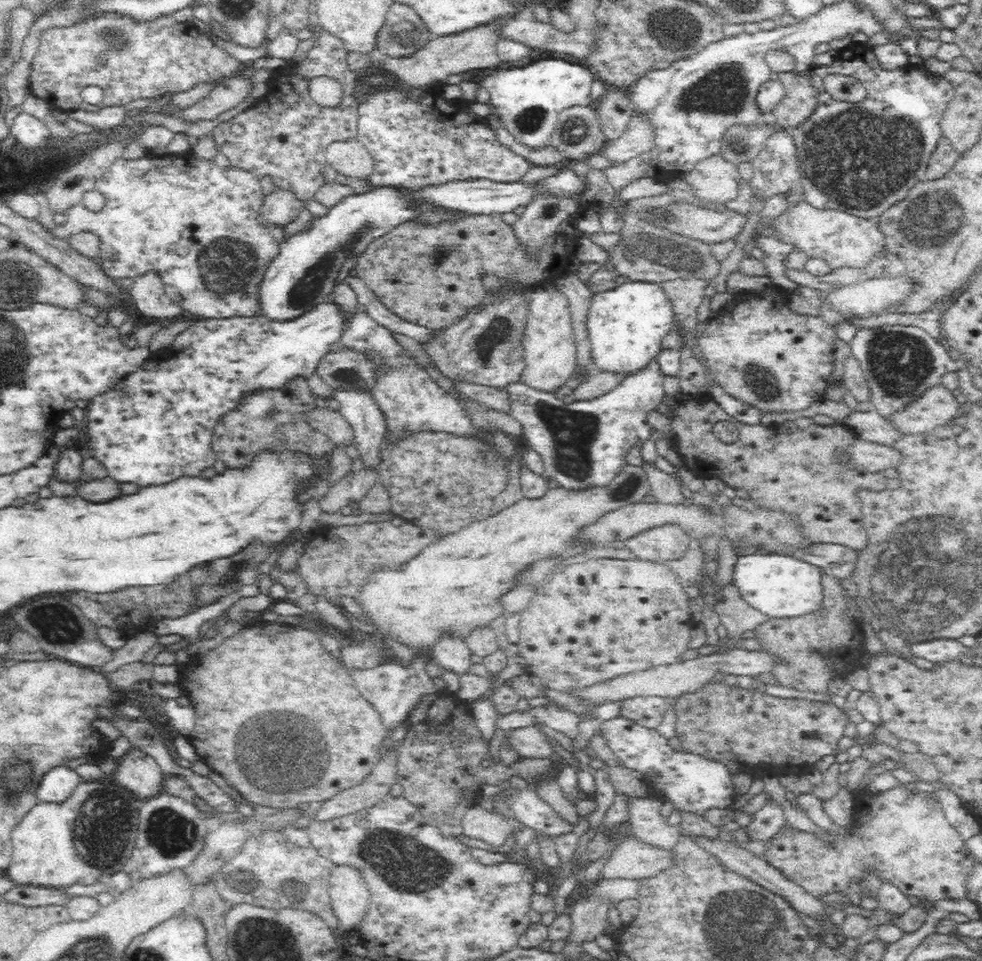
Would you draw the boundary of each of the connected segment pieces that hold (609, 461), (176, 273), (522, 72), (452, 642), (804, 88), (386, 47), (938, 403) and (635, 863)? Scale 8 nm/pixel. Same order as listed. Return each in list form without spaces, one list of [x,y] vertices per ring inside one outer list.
[[[654,360],[654,362],[650,362],[644,370],[640,370],[638,374],[626,376],[626,378],[624,378],[624,380],[622,380],[614,390],[604,394],[604,396],[594,398],[594,400],[582,400],[580,402],[573,401],[571,404],[566,404],[566,402],[563,402],[555,395],[548,395],[548,393],[536,391],[522,383],[520,380],[512,381],[511,383],[504,385],[504,388],[501,388],[500,390],[506,393],[507,399],[509,400],[509,413],[524,425],[524,441],[521,446],[530,446],[530,448],[532,448],[532,450],[542,458],[544,474],[550,479],[551,483],[560,488],[564,488],[564,490],[586,490],[586,488],[608,488],[608,485],[612,480],[614,480],[614,478],[616,478],[616,475],[618,475],[627,465],[627,456],[629,451],[631,451],[632,448],[641,448],[644,442],[653,437],[656,430],[650,424],[649,417],[652,412],[657,410],[662,399],[665,397],[662,377],[662,371],[659,369],[657,361]]]
[[[149,152],[138,159],[118,158],[104,174],[95,182],[95,188],[106,195],[106,206],[100,212],[90,212],[81,204],[66,210],[67,220],[64,224],[58,224],[53,231],[57,238],[69,239],[72,234],[81,231],[90,231],[99,236],[101,241],[101,253],[98,257],[103,271],[112,279],[119,281],[122,278],[134,278],[148,272],[158,271],[158,275],[164,281],[165,293],[183,309],[182,316],[200,316],[206,319],[219,319],[233,316],[255,316],[257,311],[257,288],[263,277],[263,272],[269,262],[279,254],[280,244],[276,242],[276,232],[272,232],[270,222],[263,216],[263,208],[266,206],[264,190],[260,186],[260,177],[252,172],[240,168],[220,168],[213,160],[200,160],[195,158],[191,152],[183,155],[163,155]]]
[[[544,60],[536,62],[526,68],[516,68],[516,70],[500,70],[493,72],[481,81],[480,86],[486,88],[490,95],[490,114],[498,118],[502,128],[514,136],[516,141],[524,144],[528,150],[542,150],[550,144],[550,136],[556,126],[556,116],[560,112],[572,106],[590,106],[595,103],[590,99],[592,83],[595,81],[594,75],[590,70],[576,62],[564,62],[564,60]]]
[[[455,636],[441,639],[435,645],[431,660],[440,668],[458,676],[464,676],[470,672],[472,666],[471,653],[466,642],[456,639]]]
[[[797,71],[784,72],[780,73],[780,76],[777,78],[785,86],[785,98],[778,102],[772,113],[777,118],[776,125],[780,125],[782,128],[790,131],[800,127],[814,113],[818,106],[817,92],[816,89],[812,88],[809,77],[803,73],[798,73]]]
[[[392,4],[386,24],[378,32],[379,56],[406,58],[424,48],[433,35],[417,12],[408,5]]]
[[[937,385],[924,392],[918,400],[895,410],[885,420],[907,439],[910,436],[931,433],[937,426],[949,424],[962,410],[951,390]]]
[[[635,836],[620,842],[612,856],[602,868],[600,878],[637,878],[643,879],[647,873],[652,874],[667,869],[671,864],[671,851],[656,848],[643,843]]]

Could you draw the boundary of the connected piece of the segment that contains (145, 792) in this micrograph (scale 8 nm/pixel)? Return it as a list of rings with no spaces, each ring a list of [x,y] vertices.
[[[133,746],[114,769],[114,778],[143,800],[162,792],[163,777],[164,773],[158,762]]]

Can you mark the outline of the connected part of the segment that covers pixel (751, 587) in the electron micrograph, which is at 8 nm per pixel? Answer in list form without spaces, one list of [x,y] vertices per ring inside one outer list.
[[[740,554],[733,568],[732,586],[738,589],[740,599],[769,619],[792,618],[814,612],[822,604],[822,571],[818,566],[802,562],[799,558],[778,554]]]

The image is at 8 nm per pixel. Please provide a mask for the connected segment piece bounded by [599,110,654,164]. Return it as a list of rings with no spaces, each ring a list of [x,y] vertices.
[[[634,110],[628,129],[616,140],[606,141],[599,154],[612,164],[626,163],[640,153],[652,150],[654,131],[650,122]]]

